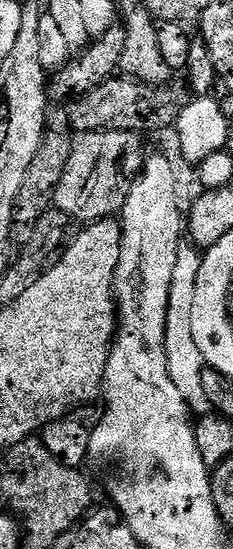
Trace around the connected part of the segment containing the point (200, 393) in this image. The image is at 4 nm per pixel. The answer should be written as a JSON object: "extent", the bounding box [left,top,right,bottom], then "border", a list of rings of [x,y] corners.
{"extent":[165,242,212,418],"border":[[[190,242],[180,245],[177,266],[173,266],[173,282],[169,286],[169,314],[165,314],[165,354],[169,362],[169,374],[181,398],[185,398],[188,408],[199,418],[212,411],[209,399],[205,398],[202,381],[205,367],[203,352],[197,350],[197,341],[193,339],[193,298],[197,295],[197,274],[201,274],[202,265],[200,249]]]}

